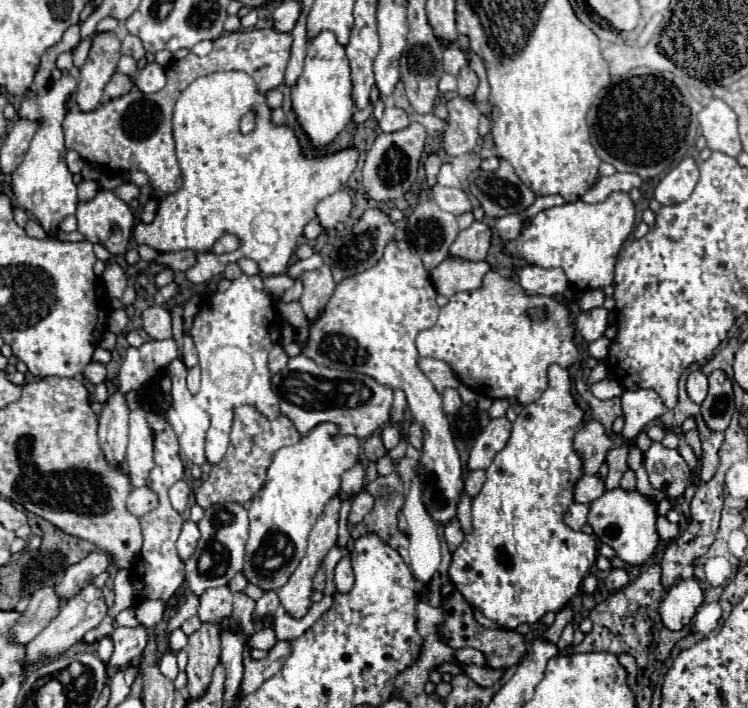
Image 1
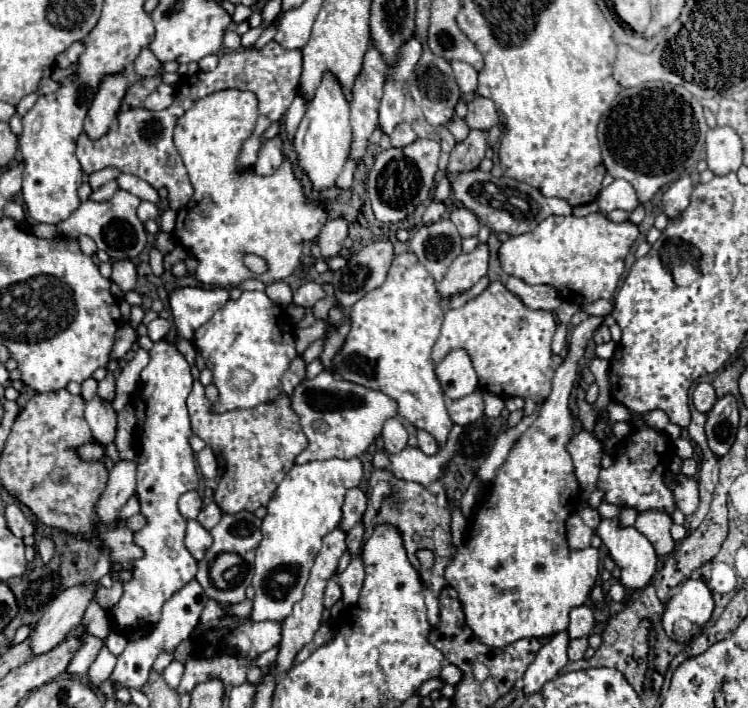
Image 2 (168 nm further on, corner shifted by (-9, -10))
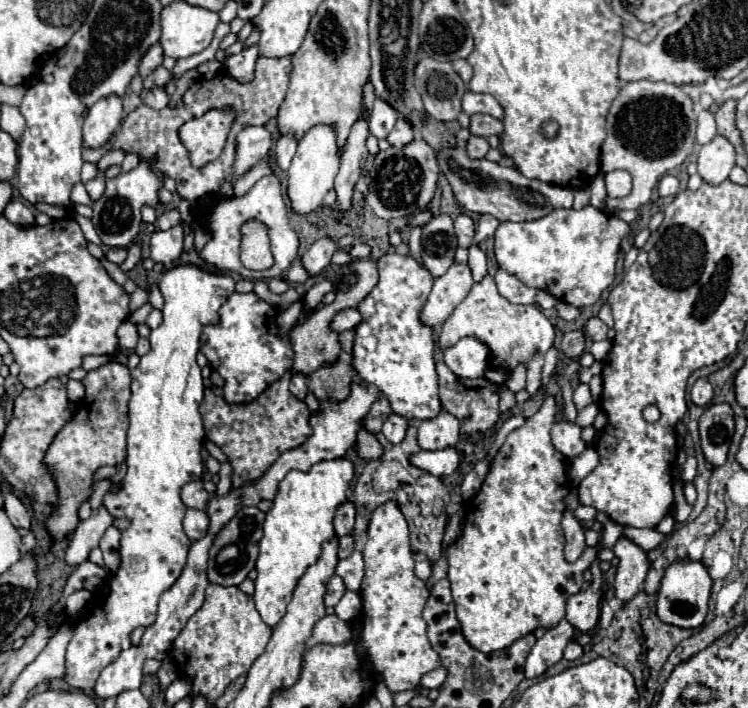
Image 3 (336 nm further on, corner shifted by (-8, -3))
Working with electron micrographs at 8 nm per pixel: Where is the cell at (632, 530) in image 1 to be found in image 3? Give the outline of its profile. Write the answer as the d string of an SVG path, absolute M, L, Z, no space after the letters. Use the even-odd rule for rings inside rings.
M620 537L612 551L620 559L618 573L614 579L616 597L620 601L628 601L642 589L642 583L650 569L650 561L646 551L626 537Z

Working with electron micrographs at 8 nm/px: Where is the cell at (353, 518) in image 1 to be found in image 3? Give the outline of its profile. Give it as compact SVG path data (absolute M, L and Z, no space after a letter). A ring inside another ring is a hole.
M344 535L340 537L340 549L338 549L338 557L344 559L344 557L350 557L354 551L354 537L352 535Z

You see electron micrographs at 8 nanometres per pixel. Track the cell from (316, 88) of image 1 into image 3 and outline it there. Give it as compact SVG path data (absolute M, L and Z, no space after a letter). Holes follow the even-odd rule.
M314 125L298 141L296 155L288 169L288 197L294 211L310 213L322 205L324 195L334 187L334 177L340 169L340 155L336 145L336 129L332 125Z

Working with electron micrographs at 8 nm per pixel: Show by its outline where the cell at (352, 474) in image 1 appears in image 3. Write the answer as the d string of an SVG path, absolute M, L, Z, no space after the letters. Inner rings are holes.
M346 501L346 503L342 503L338 507L336 517L334 517L334 531L336 531L338 537L352 533L352 529L354 529L354 515L356 515L356 509L354 509L352 501Z

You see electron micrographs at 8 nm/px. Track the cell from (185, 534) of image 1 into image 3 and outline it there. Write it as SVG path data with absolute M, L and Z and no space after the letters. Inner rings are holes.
M188 509L186 517L184 517L184 533L190 541L198 541L202 537L206 537L210 527L210 519L206 515L206 511L200 509Z

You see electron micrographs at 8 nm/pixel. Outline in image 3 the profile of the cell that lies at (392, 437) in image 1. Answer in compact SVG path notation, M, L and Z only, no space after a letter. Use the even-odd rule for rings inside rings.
M392 413L386 421L384 421L384 427L382 427L382 433L384 437L390 441L390 443L400 443L406 435L406 429L408 429L408 421L396 413Z

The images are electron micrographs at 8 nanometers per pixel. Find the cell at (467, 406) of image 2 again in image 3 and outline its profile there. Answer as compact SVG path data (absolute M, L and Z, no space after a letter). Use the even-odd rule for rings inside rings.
M442 411L438 417L422 421L418 425L418 443L422 449L438 451L446 447L454 447L460 437L460 421L448 413Z

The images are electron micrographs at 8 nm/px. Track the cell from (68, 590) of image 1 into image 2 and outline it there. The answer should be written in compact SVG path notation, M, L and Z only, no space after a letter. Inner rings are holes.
M81 584L67 588L63 594L59 594L47 614L39 618L37 626L31 634L31 652L33 656L45 654L59 646L63 638L75 630L81 624L83 612L89 606L89 602L95 598L95 586L97 584Z

